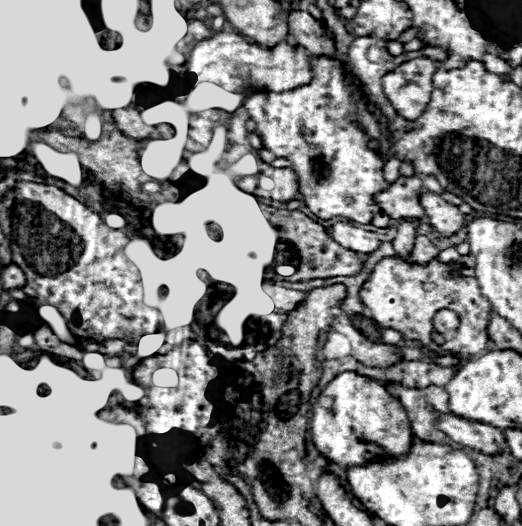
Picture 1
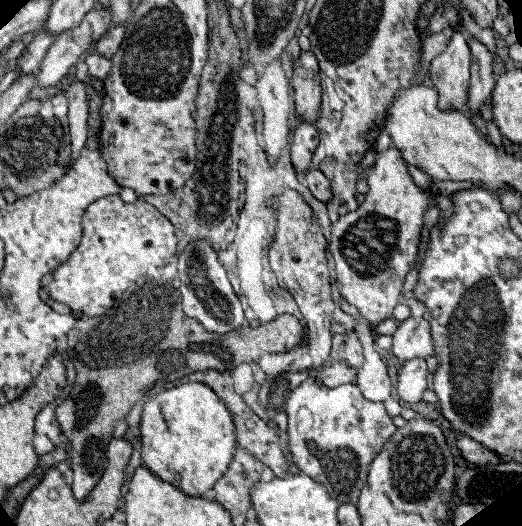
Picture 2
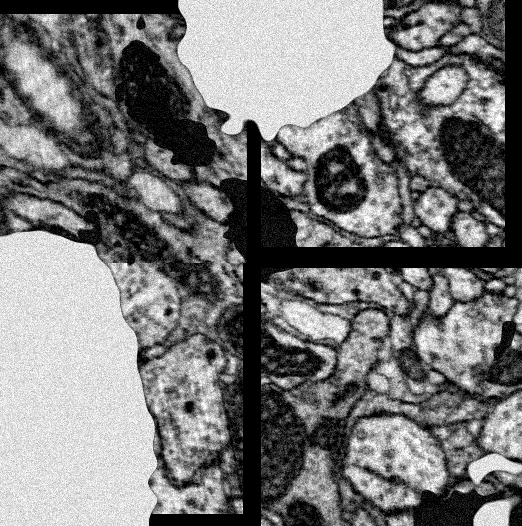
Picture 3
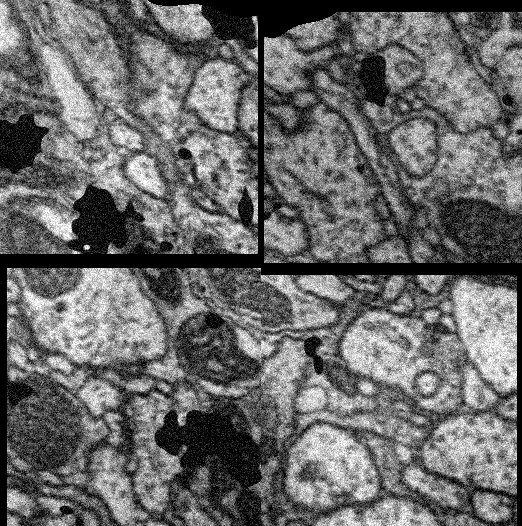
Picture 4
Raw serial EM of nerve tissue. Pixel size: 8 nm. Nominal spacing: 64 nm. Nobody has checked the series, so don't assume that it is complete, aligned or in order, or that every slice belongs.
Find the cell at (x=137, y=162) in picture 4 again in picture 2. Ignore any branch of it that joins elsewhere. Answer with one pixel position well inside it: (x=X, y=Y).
(x=305, y=143)

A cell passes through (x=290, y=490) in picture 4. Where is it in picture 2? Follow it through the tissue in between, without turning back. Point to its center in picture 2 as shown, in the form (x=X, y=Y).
(x=188, y=436)

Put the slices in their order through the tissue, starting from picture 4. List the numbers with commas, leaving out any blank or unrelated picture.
4, 1, 3, 2

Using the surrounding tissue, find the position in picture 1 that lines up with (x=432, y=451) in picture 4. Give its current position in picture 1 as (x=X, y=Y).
(x=455, y=390)

